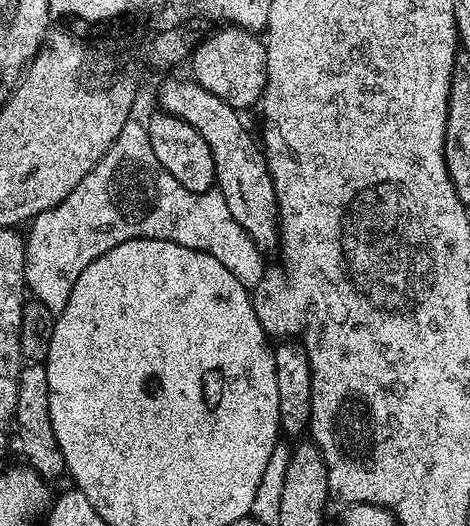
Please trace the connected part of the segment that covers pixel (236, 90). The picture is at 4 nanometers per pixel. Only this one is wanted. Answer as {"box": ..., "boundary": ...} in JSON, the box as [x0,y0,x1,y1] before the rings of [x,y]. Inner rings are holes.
{"box":[189,24,267,112],"boundary":[[[227,24],[222,28],[224,30],[219,30],[208,38],[206,35],[195,47],[189,59],[192,70],[190,73],[201,88],[213,92],[213,96],[225,100],[225,104],[229,104],[234,110],[246,112],[254,102],[256,105],[262,99],[263,90],[267,87],[267,47],[258,33],[242,30],[236,24]]]}

